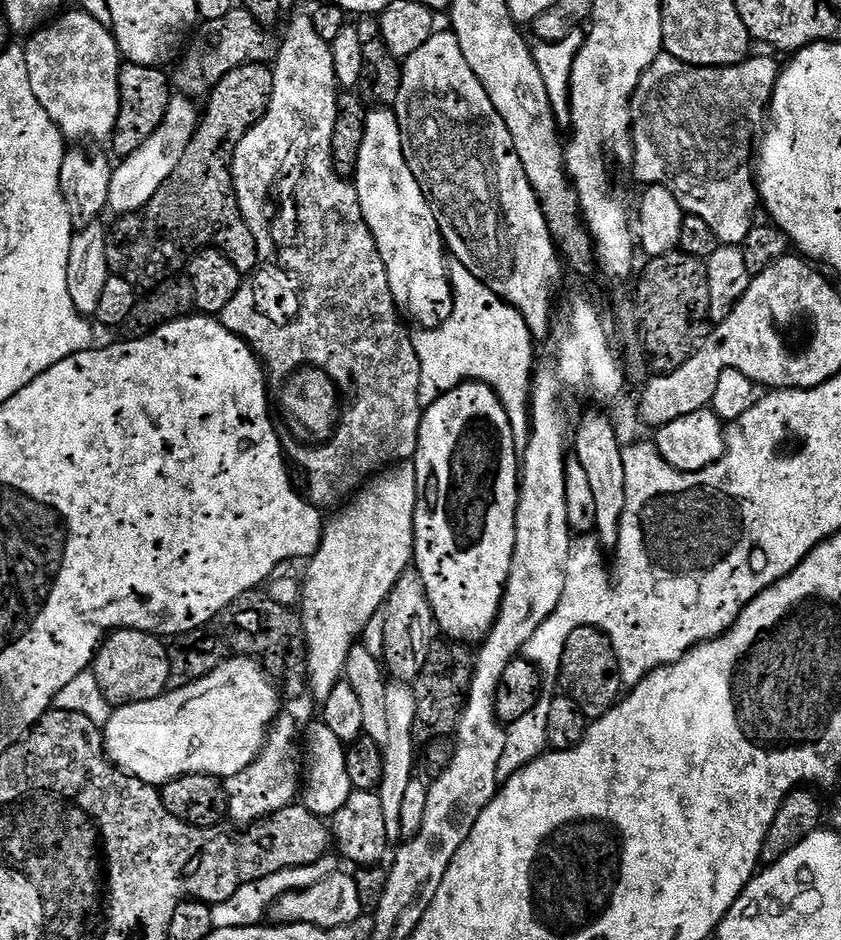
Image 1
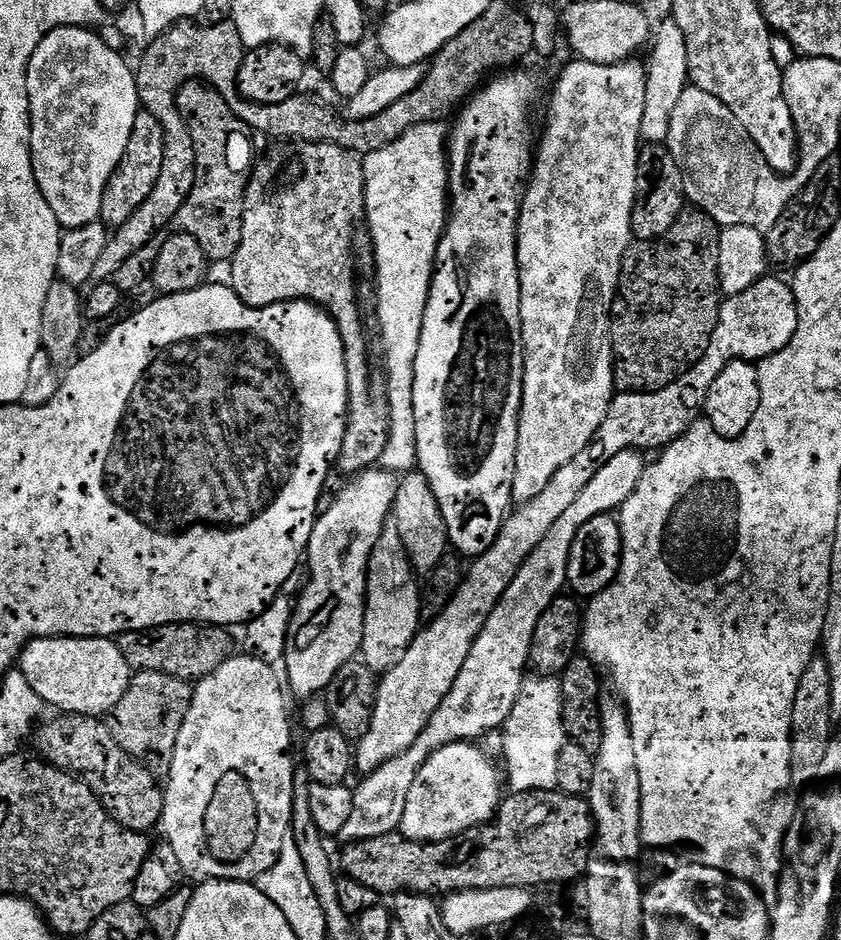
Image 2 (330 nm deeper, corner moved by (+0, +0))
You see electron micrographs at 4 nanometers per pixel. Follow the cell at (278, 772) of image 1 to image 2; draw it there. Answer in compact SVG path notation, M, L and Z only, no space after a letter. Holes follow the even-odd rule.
M234 654L226 662L222 662L222 666L218 666L218 670L214 670L214 674L210 674L206 678L202 678L193 687L192 701L190 702L190 710L186 710L186 722L182 722L182 730L178 730L178 742L172 751L172 765L166 769L168 776L168 784L163 785L164 790L164 809L162 810L162 818L159 827L164 828L163 839L170 846L170 850L174 850L174 855L178 857L178 862L182 865L185 877L196 879L196 882L207 882L210 880L243 880L245 882L256 882L260 875L266 873L275 862L278 861L279 852L282 850L282 841L285 833L292 829L292 815L298 810L296 804L296 768L298 772L298 764L292 761L292 724L288 721L288 704L284 701L284 692L286 696L286 688L276 677L277 669L271 664L262 662L258 658L247 654ZM231 771L242 773L246 781L249 782L251 790L254 792L254 798L257 799L258 808L258 836L254 841L254 846L250 847L244 858L239 858L233 864L223 864L222 861L214 858L208 849L207 842L204 837L203 822L206 818L206 808L210 804L210 800L214 795L215 786L221 781L226 774Z

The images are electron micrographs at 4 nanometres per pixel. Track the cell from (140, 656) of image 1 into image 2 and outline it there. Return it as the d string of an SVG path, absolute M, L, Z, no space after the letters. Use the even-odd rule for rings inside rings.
M47 636L41 640L31 640L23 652L20 653L18 661L18 670L26 678L26 682L30 682L30 686L34 686L34 692L38 694L38 698L42 698L45 705L49 709L57 708L55 711L60 714L71 714L73 716L94 716L104 718L111 713L114 706L118 706L118 698L122 698L122 694L126 694L126 690L130 686L134 675L132 667L126 662L126 658L122 654L119 643L115 639L105 638L103 636Z

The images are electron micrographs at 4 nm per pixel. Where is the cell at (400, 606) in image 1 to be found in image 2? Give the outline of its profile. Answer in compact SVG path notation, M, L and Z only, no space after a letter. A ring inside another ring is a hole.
M419 470L403 473L398 483L400 489L392 507L391 523L398 530L398 536L402 538L413 569L420 574L433 572L450 552L446 518L442 518L438 498L434 498L434 490L430 490L427 478Z

